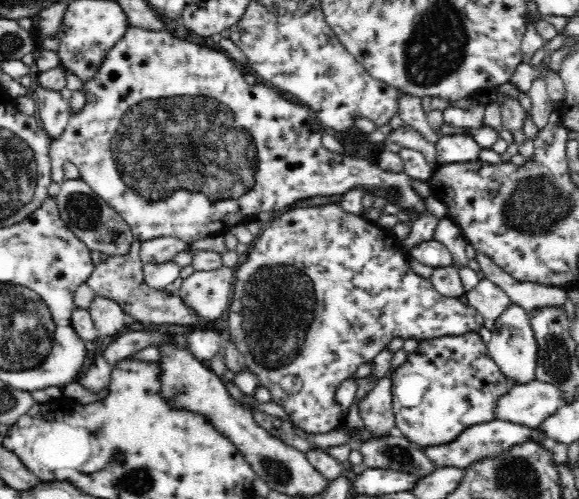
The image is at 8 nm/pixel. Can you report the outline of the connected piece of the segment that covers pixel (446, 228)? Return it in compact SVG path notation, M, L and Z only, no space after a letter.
M448 217L441 218L437 221L432 239L443 243L447 247L454 257L454 263L457 267L473 265L466 254L469 244L468 241L459 229L459 226L453 223Z

